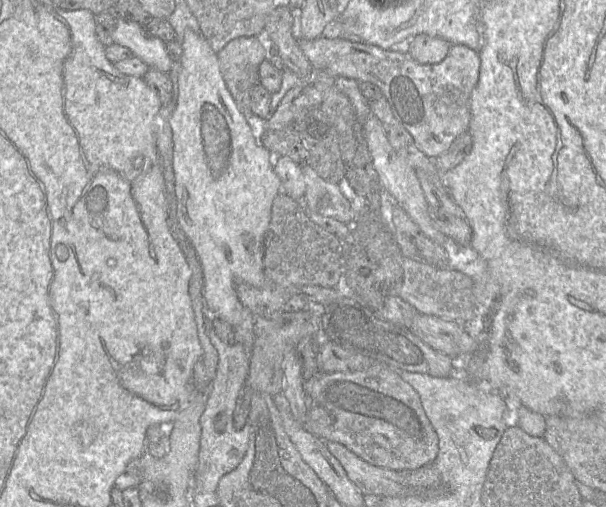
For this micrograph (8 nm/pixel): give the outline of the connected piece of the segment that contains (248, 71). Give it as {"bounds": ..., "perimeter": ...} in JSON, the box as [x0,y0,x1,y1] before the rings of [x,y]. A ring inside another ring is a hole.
{"bounds":[217,36,266,97],"perimeter":[[[261,36],[238,37],[217,53],[220,72],[232,97],[258,83],[258,67],[266,58],[266,44]]]}

